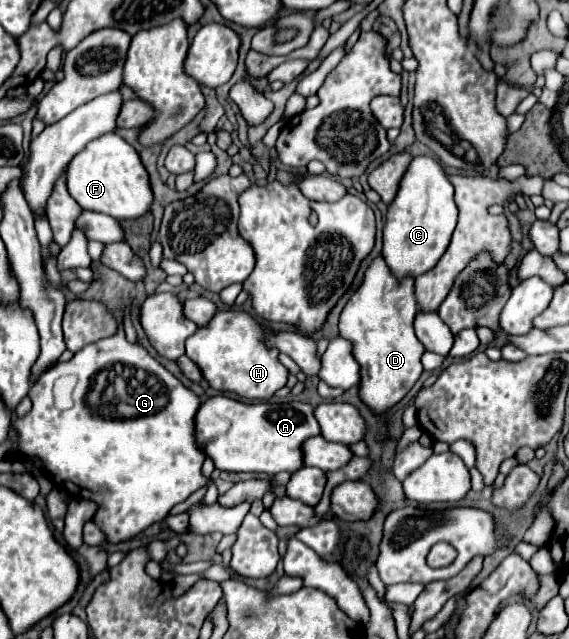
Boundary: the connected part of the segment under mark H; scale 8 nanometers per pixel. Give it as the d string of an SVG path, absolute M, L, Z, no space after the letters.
M242 310L216 312L208 326L202 326L186 342L186 356L200 366L200 372L214 390L234 392L248 400L268 400L288 382L288 368L278 362L278 350L264 346L264 334L272 332Z

